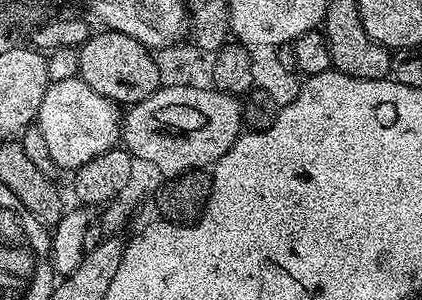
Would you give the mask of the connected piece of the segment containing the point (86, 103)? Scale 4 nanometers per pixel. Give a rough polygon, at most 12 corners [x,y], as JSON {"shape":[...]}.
{"shape":[[79,76],[51,83],[38,125],[74,172],[121,141],[122,110]]}

